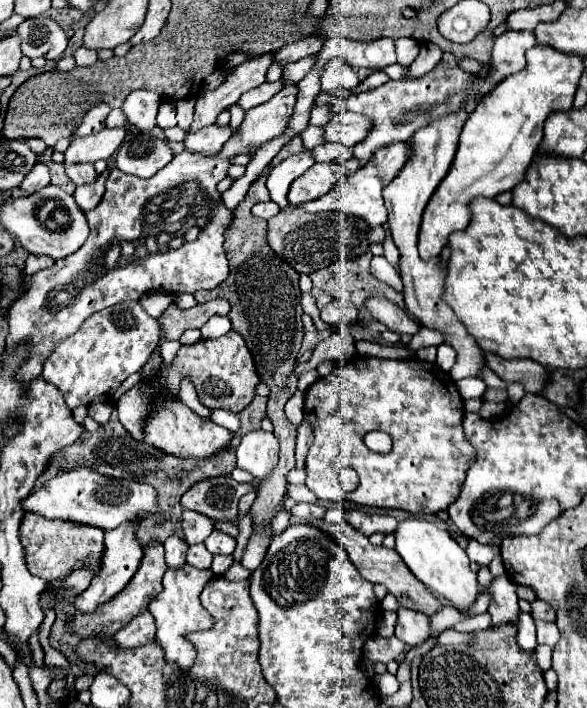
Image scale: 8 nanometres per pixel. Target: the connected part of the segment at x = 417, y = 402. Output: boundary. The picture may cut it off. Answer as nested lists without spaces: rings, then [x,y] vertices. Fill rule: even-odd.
[[[353,357],[351,361],[335,367],[331,371],[329,377],[325,379],[319,379],[317,383],[313,383],[307,393],[305,393],[305,419],[311,423],[313,431],[315,431],[315,441],[307,453],[307,463],[305,463],[305,471],[307,471],[307,487],[319,497],[319,499],[329,499],[329,501],[343,502],[345,499],[357,503],[357,505],[369,505],[369,507],[385,507],[385,509],[403,509],[407,513],[437,513],[437,511],[443,511],[447,509],[457,497],[459,497],[459,491],[461,491],[461,485],[465,481],[465,473],[467,469],[471,467],[471,461],[475,461],[475,449],[473,445],[465,439],[465,433],[463,433],[463,415],[465,415],[465,409],[463,409],[463,397],[459,395],[457,387],[455,387],[455,381],[445,373],[441,371],[437,365],[427,365],[425,361],[419,361],[419,359],[401,359],[401,361],[393,361],[393,359],[379,359],[379,357]],[[369,431],[384,431],[391,435],[393,439],[393,449],[391,453],[379,454],[369,451],[365,445],[363,445],[363,437],[365,433]],[[341,467],[353,467],[357,471],[359,477],[359,487],[353,491],[353,493],[345,492],[339,484],[339,470]]]

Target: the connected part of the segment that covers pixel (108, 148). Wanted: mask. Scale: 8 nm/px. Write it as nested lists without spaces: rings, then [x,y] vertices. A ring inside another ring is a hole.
[[[103,129],[89,137],[73,139],[65,151],[65,163],[95,163],[97,159],[109,159],[125,139],[125,129]]]

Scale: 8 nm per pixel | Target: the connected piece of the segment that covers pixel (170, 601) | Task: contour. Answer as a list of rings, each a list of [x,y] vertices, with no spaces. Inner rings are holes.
[[[187,563],[179,569],[169,567],[163,577],[163,591],[149,605],[149,611],[157,623],[157,639],[159,639],[161,647],[165,649],[165,657],[167,657],[167,661],[175,661],[181,669],[189,669],[195,661],[195,649],[183,635],[187,635],[191,631],[201,631],[201,629],[205,631],[205,629],[211,629],[211,625],[213,625],[213,617],[201,605],[201,599],[199,599],[203,587],[207,585],[207,581],[211,577],[213,577],[213,573],[209,569],[201,571]]]

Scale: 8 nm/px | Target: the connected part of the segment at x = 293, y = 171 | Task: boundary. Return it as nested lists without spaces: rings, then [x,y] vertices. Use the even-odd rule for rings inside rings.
[[[303,151],[303,153],[297,153],[297,155],[291,155],[289,159],[285,159],[283,163],[275,165],[269,179],[267,179],[267,189],[271,193],[271,199],[281,207],[285,209],[289,205],[287,201],[287,191],[289,191],[289,185],[299,177],[303,175],[311,165],[315,163],[315,159],[311,157],[309,151]]]

